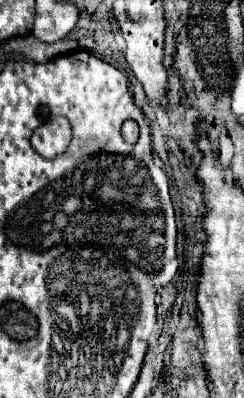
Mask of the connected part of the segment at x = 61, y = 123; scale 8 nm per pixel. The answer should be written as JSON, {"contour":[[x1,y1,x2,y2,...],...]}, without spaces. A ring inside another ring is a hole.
{"contour":[[57,117,41,125,31,137,31,145,45,159,53,159,55,155,61,155,67,149,69,141,71,141,71,125,65,117]]}

